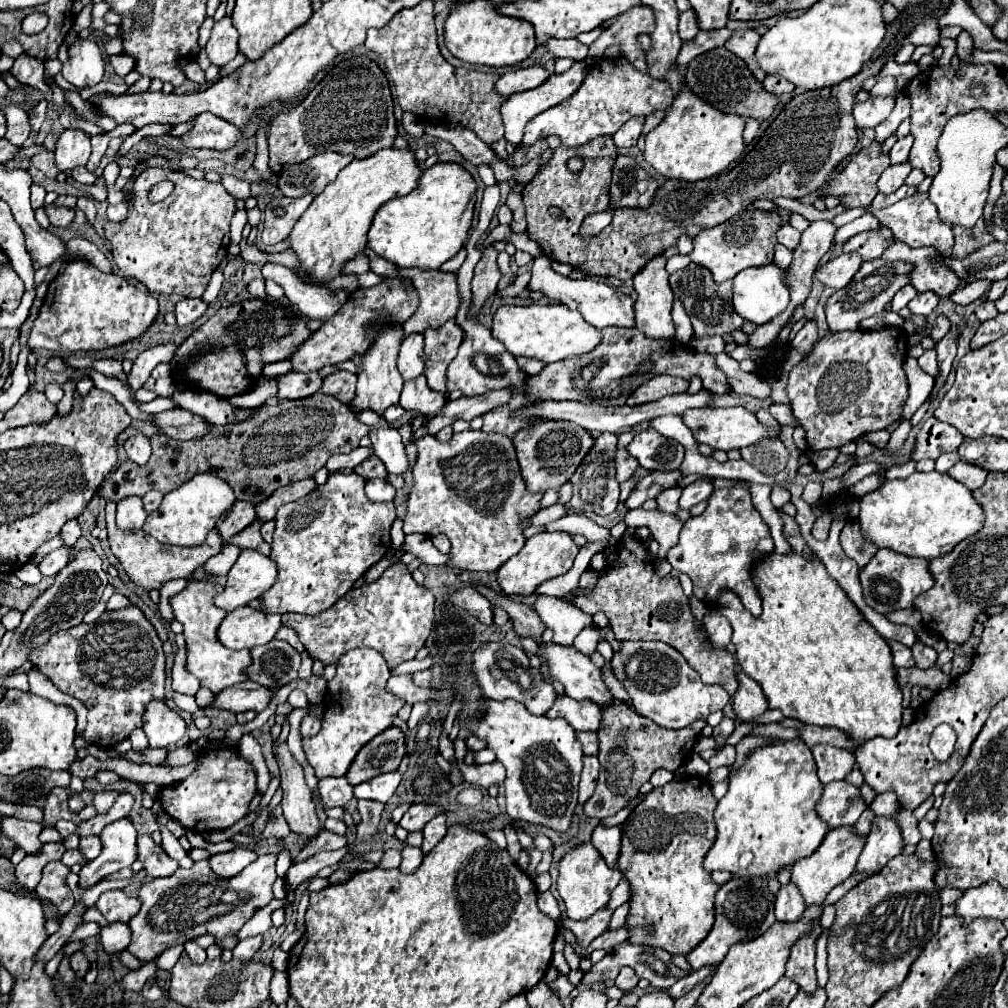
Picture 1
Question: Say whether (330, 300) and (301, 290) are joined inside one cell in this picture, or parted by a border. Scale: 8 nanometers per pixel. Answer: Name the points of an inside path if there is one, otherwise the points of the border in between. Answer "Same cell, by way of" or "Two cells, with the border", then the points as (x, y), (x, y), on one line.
Same cell, by way of (316, 291)

